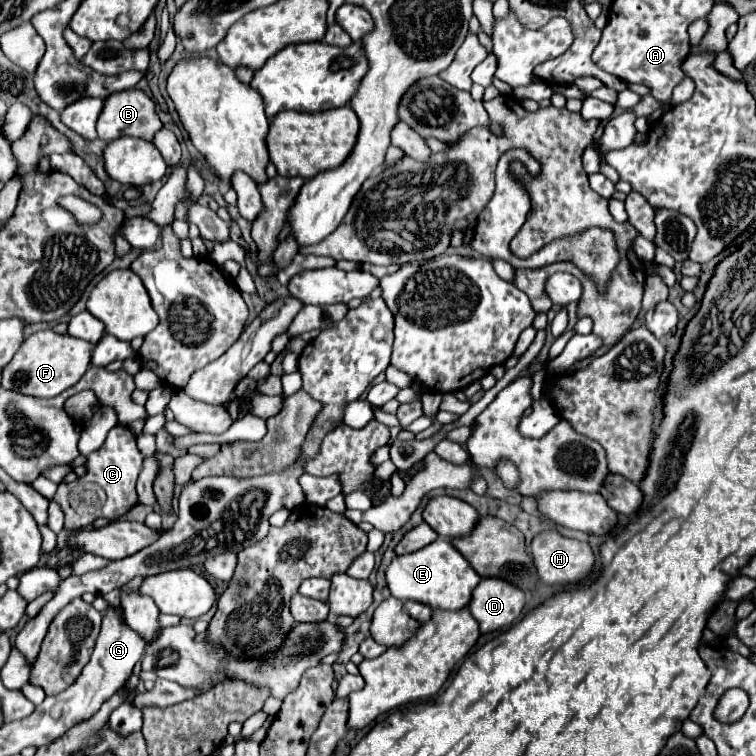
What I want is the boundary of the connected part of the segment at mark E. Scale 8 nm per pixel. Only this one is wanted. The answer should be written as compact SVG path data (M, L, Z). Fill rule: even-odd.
M437 538L433 544L403 556L395 556L385 570L385 580L391 596L399 600L417 600L431 608L461 610L471 602L471 592L479 584L481 576L469 566L469 562L451 546L449 538Z

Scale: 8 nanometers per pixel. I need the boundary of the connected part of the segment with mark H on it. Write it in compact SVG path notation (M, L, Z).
M543 530L531 540L533 564L545 584L567 584L583 578L595 558L587 542L561 536L557 530Z

